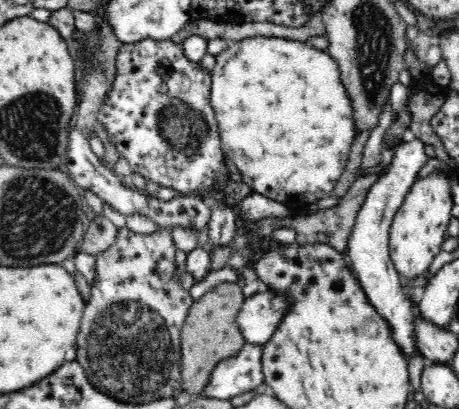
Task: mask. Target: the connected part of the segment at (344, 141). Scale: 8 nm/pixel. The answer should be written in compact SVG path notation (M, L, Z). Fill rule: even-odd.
M263 35L245 37L241 41L229 43L219 55L215 56L215 65L209 76L211 76L209 106L215 112L217 131L221 135L221 143L223 143L221 149L224 151L224 155L235 163L241 181L252 189L252 193L260 193L282 204L289 201L302 201L305 204L310 204L317 199L334 195L334 187L347 167L349 152L357 131L351 98L341 83L339 65L335 63L335 59L331 55L327 55L325 51L319 51L315 47L307 47L305 43L291 41L291 39L275 39L275 37L269 39Z

